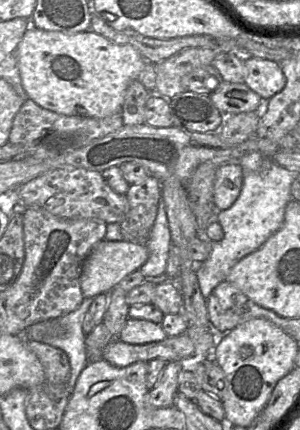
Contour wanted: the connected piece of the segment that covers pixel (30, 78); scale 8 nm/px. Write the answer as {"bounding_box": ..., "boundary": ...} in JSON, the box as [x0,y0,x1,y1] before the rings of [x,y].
{"bounding_box":[16,26,146,118],"boundary":[[[30,26],[16,49],[22,86],[40,107],[67,116],[105,118],[121,113],[125,94],[146,60],[129,44],[116,44],[91,29],[68,34]]]}

